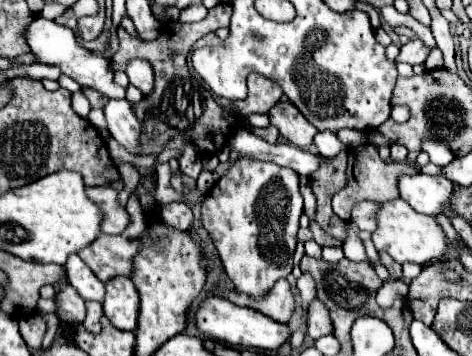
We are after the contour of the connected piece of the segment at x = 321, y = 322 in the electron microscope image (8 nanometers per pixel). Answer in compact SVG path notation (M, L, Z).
M316 299L310 309L310 321L308 321L307 334L314 340L319 339L320 335L328 335L332 333L332 325L330 325L330 317L328 317L328 311L326 307Z

